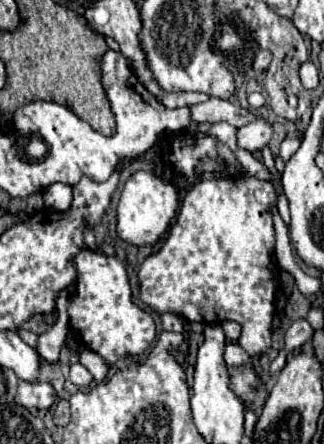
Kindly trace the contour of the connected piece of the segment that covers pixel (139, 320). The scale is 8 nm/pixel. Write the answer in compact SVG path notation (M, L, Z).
M82 250L74 258L78 280L76 292L68 302L70 324L80 332L86 346L98 352L108 364L114 364L122 356L142 354L156 336L152 316L132 302L132 288L126 274L126 262L114 256Z

